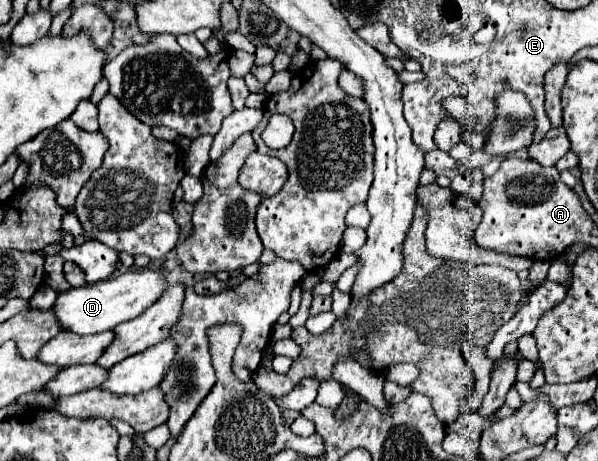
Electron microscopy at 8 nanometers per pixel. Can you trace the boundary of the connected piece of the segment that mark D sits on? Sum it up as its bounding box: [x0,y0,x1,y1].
[51,269,167,335]

